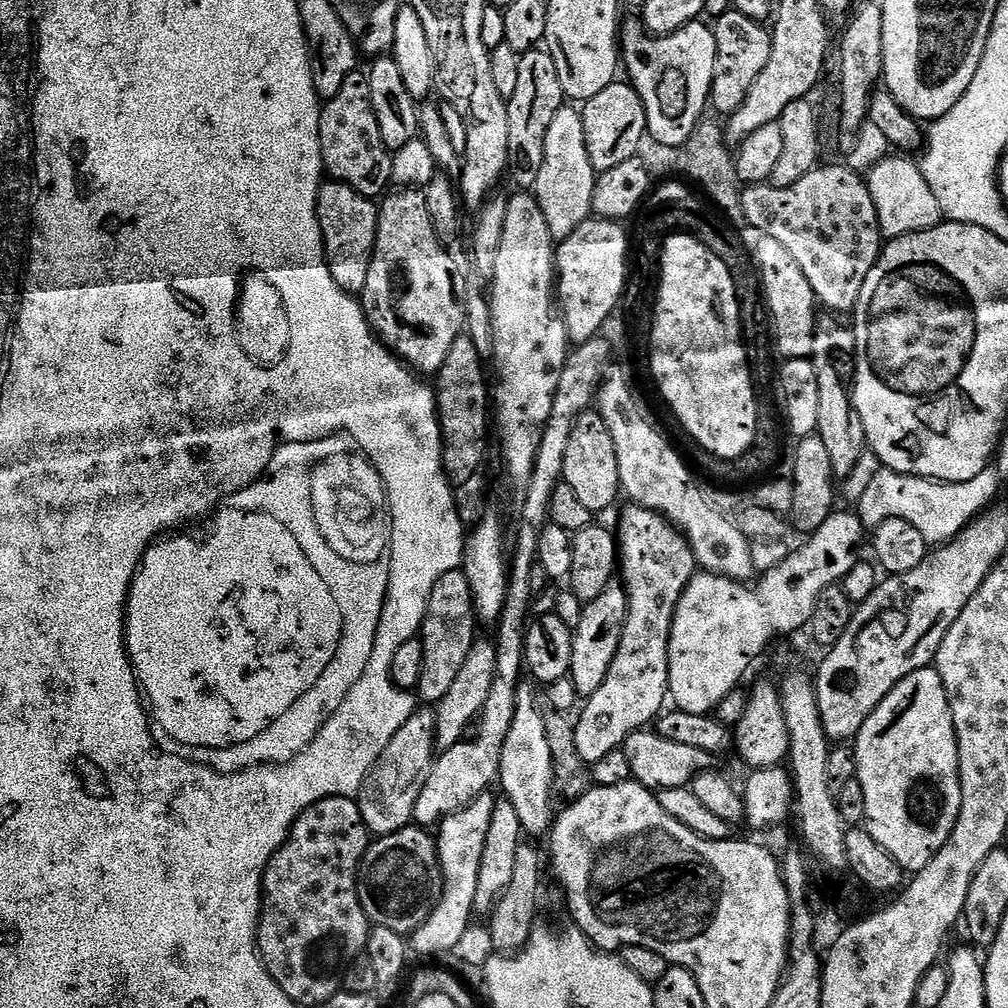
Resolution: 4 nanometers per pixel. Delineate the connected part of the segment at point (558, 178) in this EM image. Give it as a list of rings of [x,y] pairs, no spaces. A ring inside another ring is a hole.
[[[563,106],[554,116],[545,136],[545,158],[534,187],[536,205],[544,215],[553,241],[563,242],[592,216],[597,170],[586,146],[584,118],[579,111]]]

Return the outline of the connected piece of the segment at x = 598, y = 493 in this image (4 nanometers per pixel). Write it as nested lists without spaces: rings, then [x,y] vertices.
[[[589,410],[576,422],[566,446],[566,458],[562,462],[563,483],[568,484],[586,510],[593,514],[604,512],[621,495],[618,460],[612,435],[599,411]]]

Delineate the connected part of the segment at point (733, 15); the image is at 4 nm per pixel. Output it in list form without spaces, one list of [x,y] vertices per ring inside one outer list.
[[[727,10],[714,23],[714,35],[716,37],[716,65],[714,66],[714,82],[712,83],[711,107],[716,107],[724,118],[733,116],[737,110],[746,102],[746,96],[750,94],[750,86],[758,82],[758,76],[762,70],[766,70],[766,62],[770,62],[772,53],[771,31],[759,20],[752,20],[735,10]]]

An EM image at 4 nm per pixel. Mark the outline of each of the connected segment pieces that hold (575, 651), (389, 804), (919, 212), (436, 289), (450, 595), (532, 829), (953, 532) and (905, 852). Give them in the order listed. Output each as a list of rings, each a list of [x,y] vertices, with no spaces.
[[[613,582],[597,598],[584,604],[584,613],[578,622],[578,626],[572,632],[572,661],[570,662],[570,679],[573,682],[577,697],[587,698],[606,682],[606,674],[610,674],[610,662],[614,662],[614,654],[618,654],[618,646],[622,638],[624,623],[628,620],[628,595],[619,583]]]
[[[435,711],[413,712],[368,772],[358,793],[358,803],[364,827],[373,837],[393,836],[413,823],[414,802],[418,802],[418,794],[422,794],[422,786],[426,786],[426,778],[438,752],[435,731]]]
[[[883,157],[869,171],[866,178],[871,198],[878,210],[880,231],[883,237],[893,240],[914,232],[935,228],[942,220],[940,203],[930,190],[917,163],[902,158]]]
[[[412,191],[416,192],[400,192],[393,200],[385,199],[384,208],[382,204],[379,209],[376,251],[372,253],[372,265],[362,293],[362,307],[373,332],[397,357],[402,358],[405,365],[411,366],[417,373],[436,374],[446,362],[450,346],[454,346],[454,342],[465,331],[464,306],[461,297],[456,297],[458,288],[451,286],[448,281],[445,257],[450,252],[447,247],[440,245],[436,237],[439,236],[438,229],[432,225],[424,192]]]
[[[463,571],[446,574],[430,594],[424,623],[418,633],[418,638],[424,643],[422,678],[418,689],[421,701],[439,702],[443,696],[450,694],[450,686],[454,686],[454,678],[458,678],[458,670],[462,670],[477,639],[476,628],[478,629],[476,609],[472,607],[470,586],[464,581]]]
[[[524,682],[516,689],[514,722],[510,726],[510,734],[506,734],[506,742],[502,746],[498,777],[498,784],[504,787],[503,799],[514,808],[518,822],[521,823],[523,831],[529,837],[540,836],[543,832],[545,835],[554,823],[550,745],[547,742],[543,716],[538,703],[536,704],[535,698],[532,697],[531,687],[533,688],[531,683]]]
[[[881,467],[880,472],[872,476],[872,481],[864,488],[864,497],[860,500],[859,511],[872,512],[879,518],[905,520],[922,534],[925,545],[943,546],[949,540],[956,539],[973,520],[987,509],[987,504],[1000,492],[1002,477],[995,467],[982,470],[970,482],[947,484],[941,480],[923,480],[921,476],[903,476]]]
[[[929,666],[918,670],[914,674],[907,676],[886,698],[874,709],[866,718],[866,722],[860,731],[854,737],[856,743],[856,752],[854,759],[856,761],[855,779],[860,780],[860,792],[864,795],[864,816],[868,819],[866,829],[872,836],[874,842],[878,844],[882,851],[897,863],[905,873],[917,874],[926,867],[930,866],[932,859],[940,853],[944,843],[950,838],[950,834],[956,829],[956,819],[960,813],[960,763],[958,762],[958,738],[954,730],[954,718],[950,710],[948,695],[944,689],[944,683],[935,667]]]

